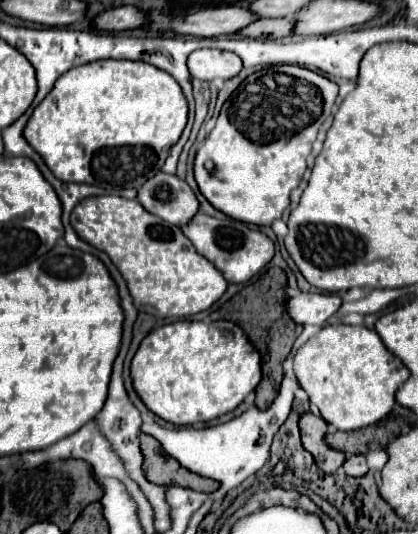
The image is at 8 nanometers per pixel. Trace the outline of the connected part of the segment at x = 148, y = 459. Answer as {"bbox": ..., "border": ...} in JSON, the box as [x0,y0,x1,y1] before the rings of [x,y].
{"bbox":[140,433,220,493],"border":[[[142,433],[140,443],[144,453],[144,471],[152,483],[166,485],[166,487],[180,485],[180,487],[190,487],[194,491],[204,491],[204,493],[212,493],[220,487],[218,481],[184,469],[174,457],[170,457],[162,449],[162,445],[152,435]]]}

